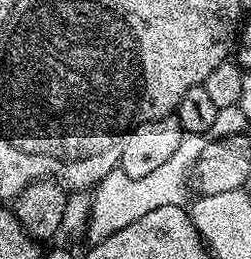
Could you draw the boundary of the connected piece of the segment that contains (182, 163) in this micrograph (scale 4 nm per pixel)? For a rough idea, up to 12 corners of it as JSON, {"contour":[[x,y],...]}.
{"contour":[[184,136],[162,167],[141,179],[122,169],[94,186],[86,240],[188,200],[189,174],[205,151]]}

